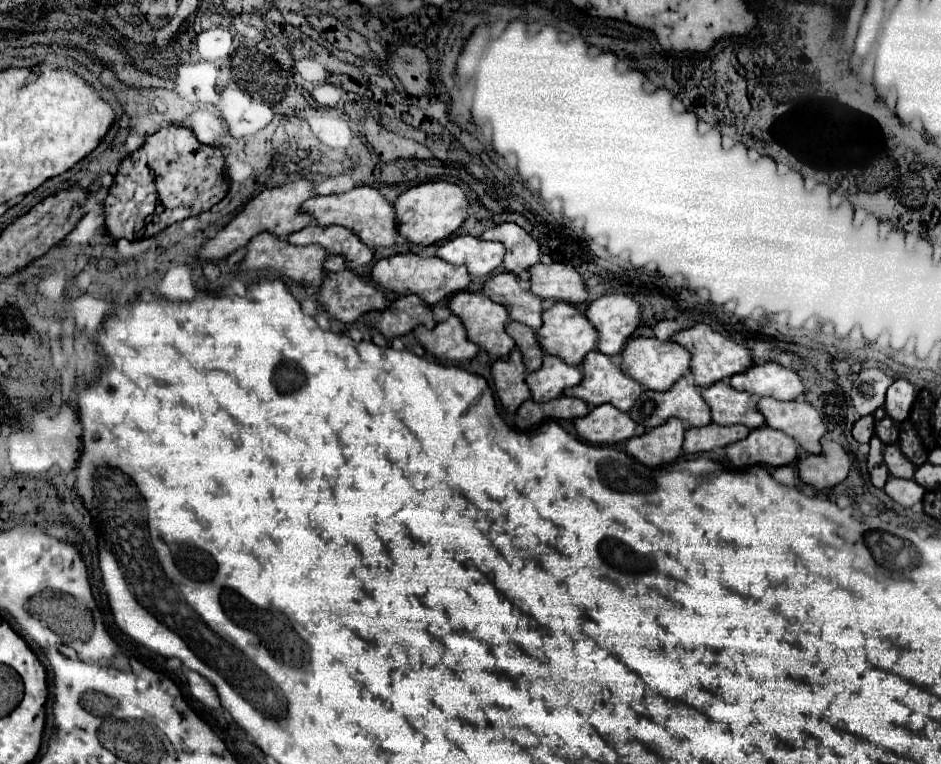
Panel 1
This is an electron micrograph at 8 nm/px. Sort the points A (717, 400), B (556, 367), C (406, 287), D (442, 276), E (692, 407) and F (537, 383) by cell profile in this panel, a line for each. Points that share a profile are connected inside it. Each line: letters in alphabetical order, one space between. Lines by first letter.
A
B F
C D
E

